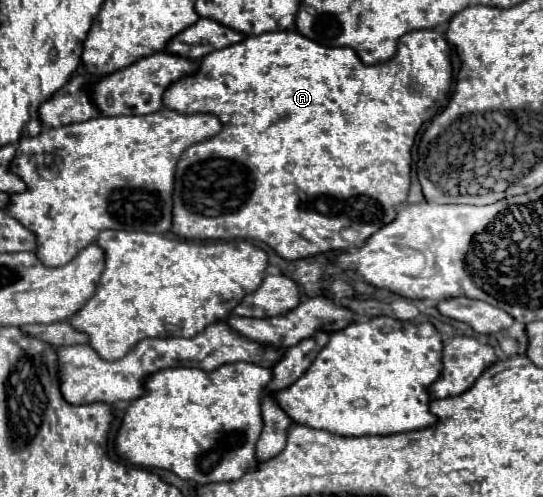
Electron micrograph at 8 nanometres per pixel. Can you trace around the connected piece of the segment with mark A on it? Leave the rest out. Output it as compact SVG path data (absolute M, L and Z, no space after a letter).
M419 29L403 35L399 39L397 55L377 65L361 63L357 53L349 47L323 47L299 35L297 31L263 33L257 37L247 37L245 41L225 47L221 51L209 53L199 63L199 71L195 75L179 79L163 95L165 107L169 109L175 109L179 113L215 113L223 123L223 129L221 133L217 133L217 137L191 145L183 153L183 159L179 159L177 163L175 193L173 193L173 233L177 233L183 239L201 239L201 241L257 239L267 243L283 259L305 259L327 251L360 248L375 231L391 223L397 215L397 207L405 203L407 193L411 189L411 147L415 143L421 125L433 119L445 107L447 93L451 89L451 79L453 79L453 67L449 57L449 43L435 29Z

